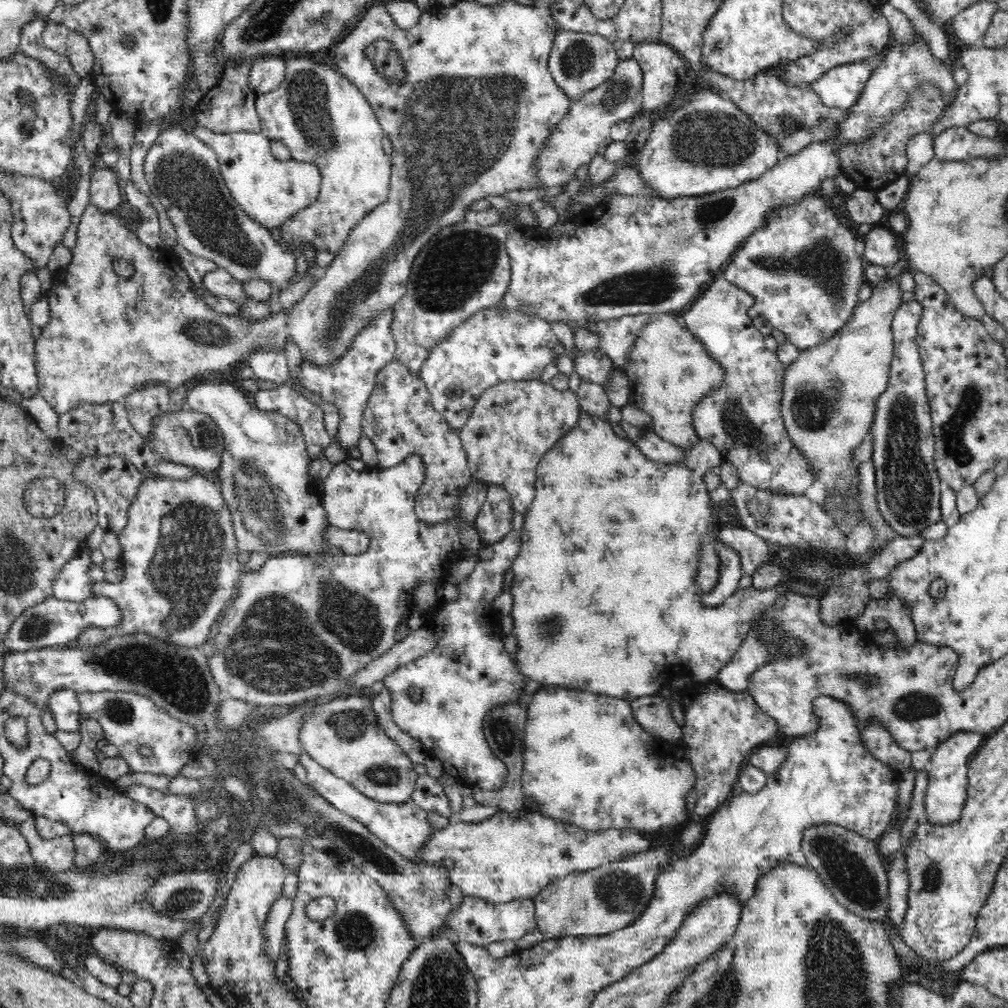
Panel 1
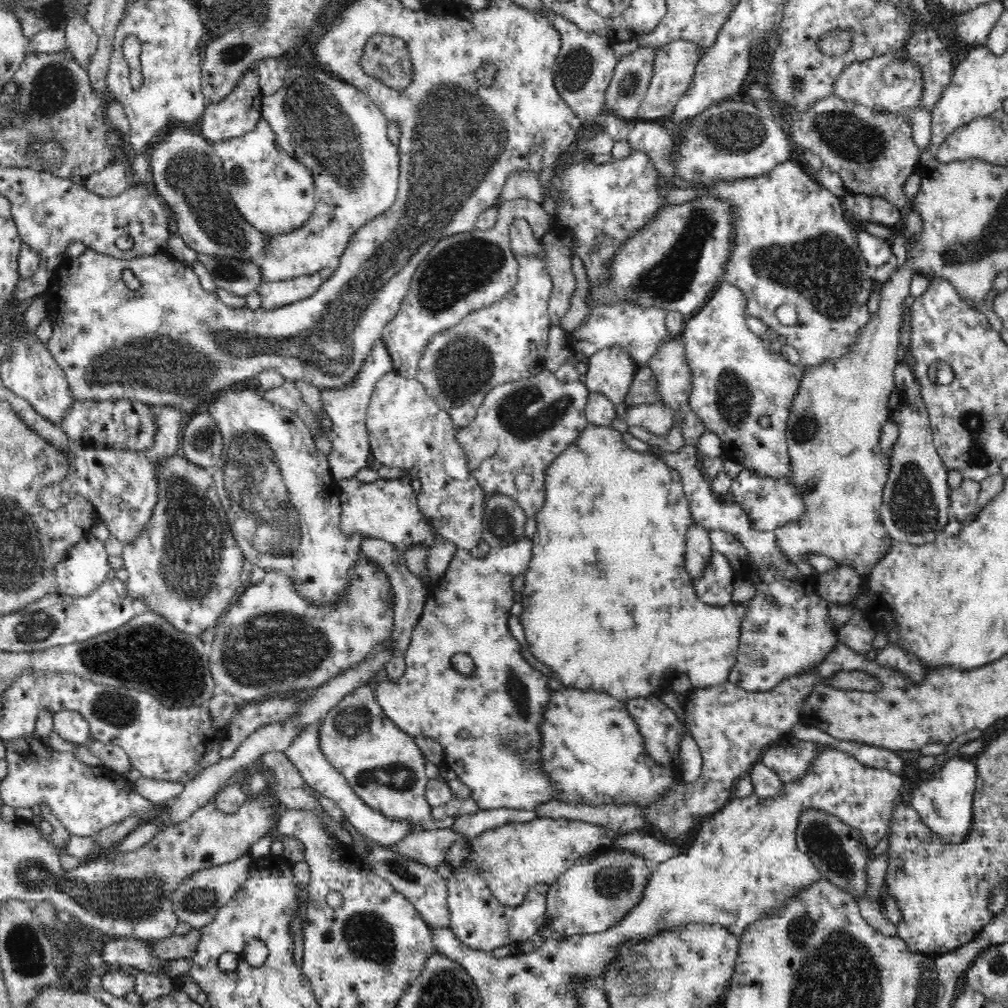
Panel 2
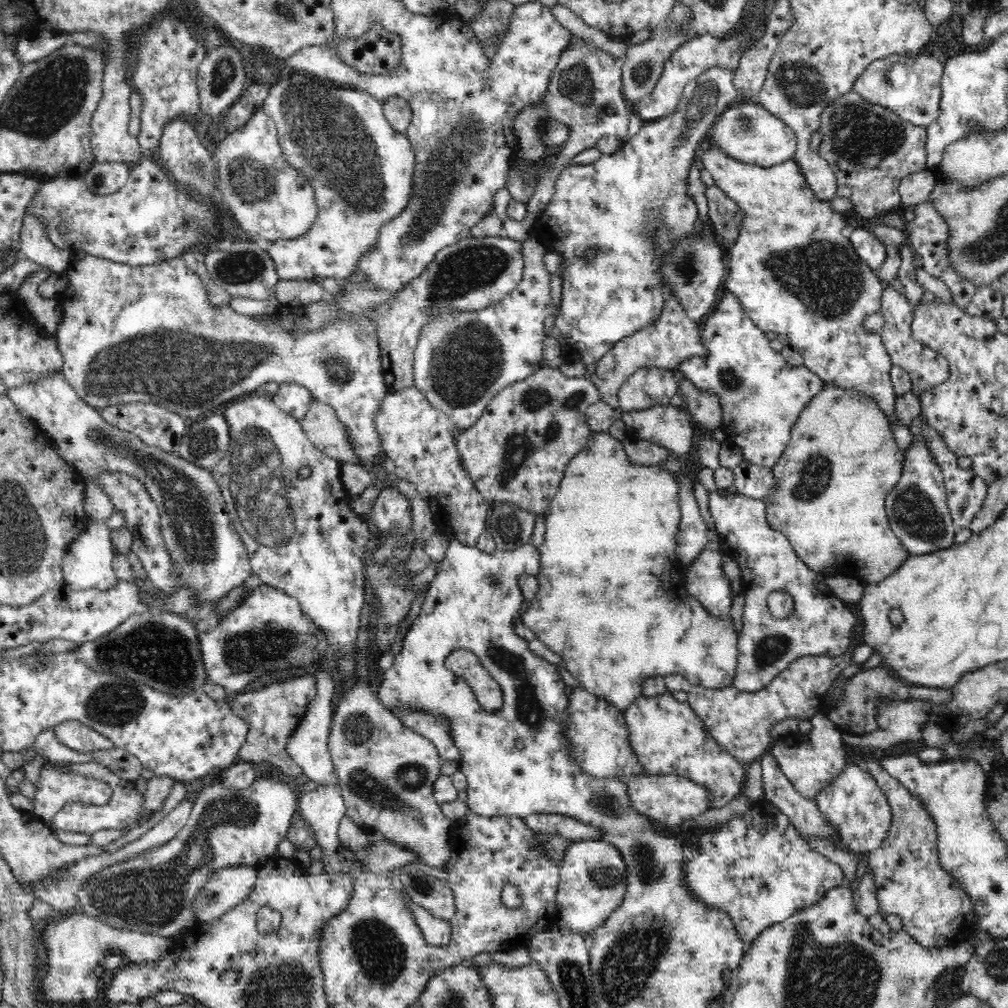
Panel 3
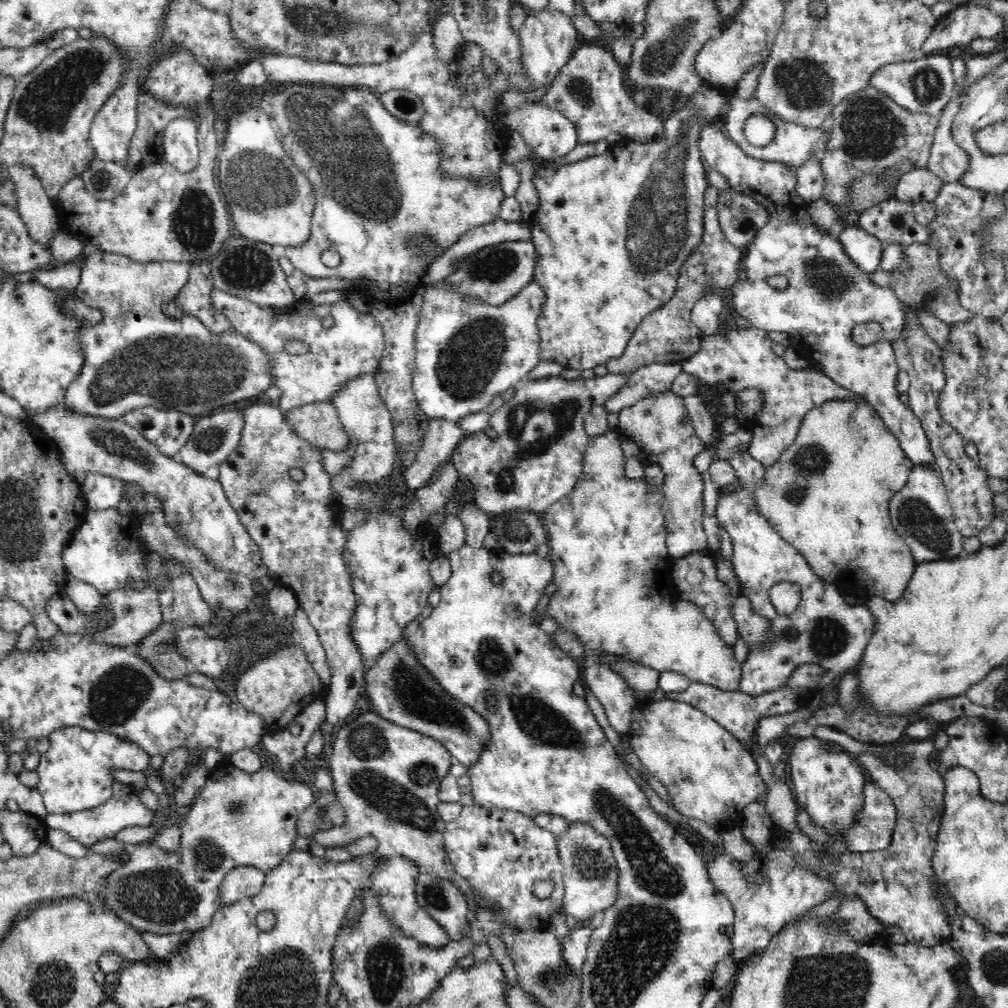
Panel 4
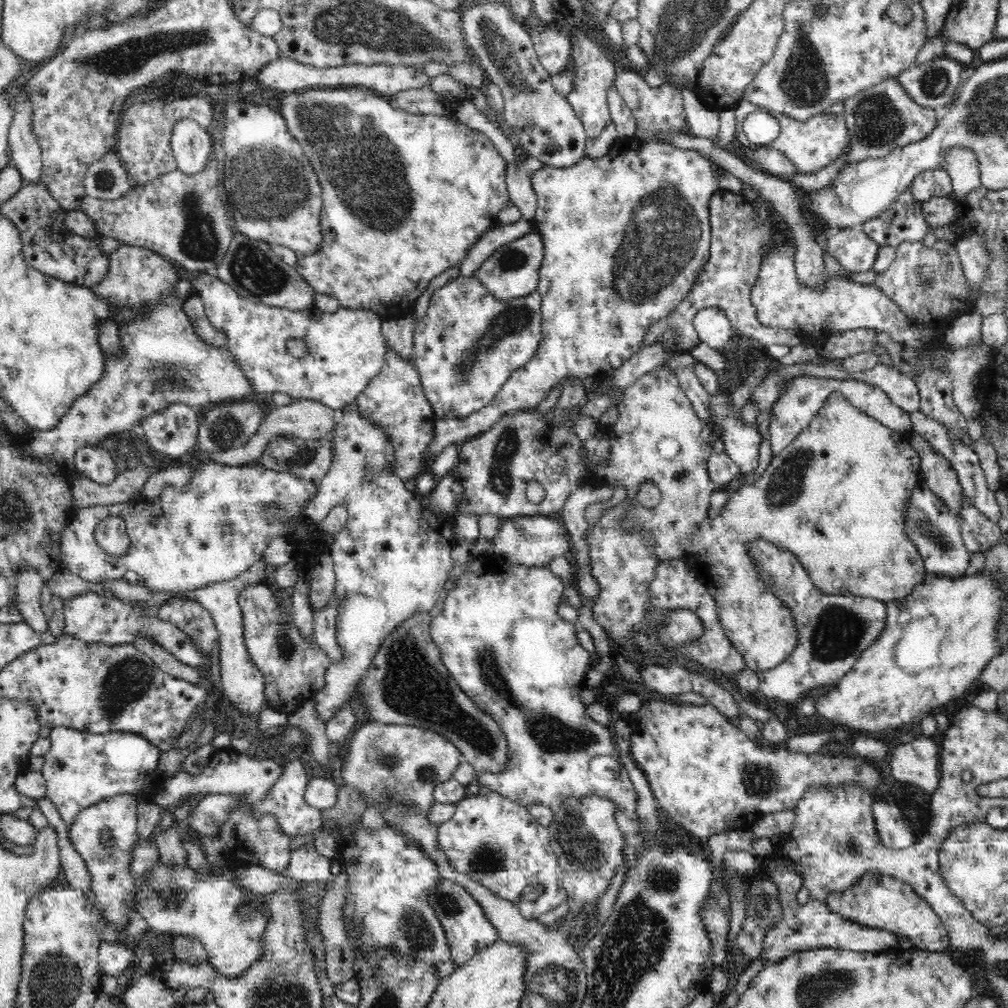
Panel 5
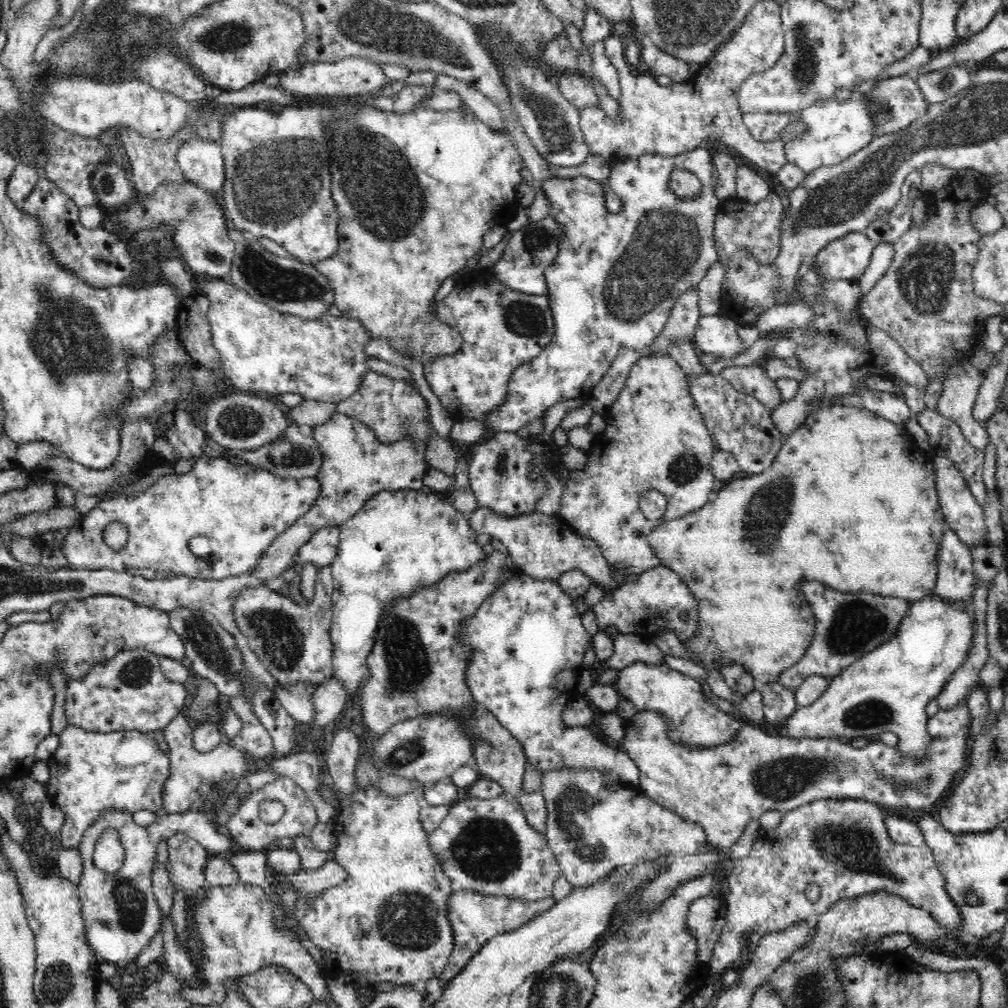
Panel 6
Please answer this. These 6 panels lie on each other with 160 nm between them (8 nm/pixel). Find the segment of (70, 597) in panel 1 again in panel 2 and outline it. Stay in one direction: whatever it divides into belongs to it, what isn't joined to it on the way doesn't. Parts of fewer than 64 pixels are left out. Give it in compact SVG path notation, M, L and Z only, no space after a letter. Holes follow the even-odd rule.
M89 533L67 550L67 557L56 565L58 590L63 595L88 596L107 580L110 570L104 542Z

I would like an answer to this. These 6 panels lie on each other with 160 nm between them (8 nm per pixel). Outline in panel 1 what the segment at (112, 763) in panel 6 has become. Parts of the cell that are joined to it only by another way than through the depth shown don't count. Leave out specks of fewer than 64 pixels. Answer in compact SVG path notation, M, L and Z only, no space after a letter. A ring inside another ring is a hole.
M62 688L50 694L50 712L54 716L54 724L63 732L78 732L82 728L82 710L77 693L71 689Z

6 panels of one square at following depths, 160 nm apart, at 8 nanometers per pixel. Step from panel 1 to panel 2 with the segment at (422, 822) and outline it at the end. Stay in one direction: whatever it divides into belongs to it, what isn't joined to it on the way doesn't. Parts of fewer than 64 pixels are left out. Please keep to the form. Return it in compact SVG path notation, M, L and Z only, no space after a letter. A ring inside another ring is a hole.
M324 717L312 727L303 729L303 732L286 748L285 754L289 757L289 760L298 768L300 775L306 781L309 787L317 790L319 794L326 798L331 798L344 813L345 818L354 825L356 831L358 831L363 837L366 837L373 842L380 843L382 846L393 846L394 844L401 842L408 837L408 834L413 832L413 826L410 821L402 821L402 819L390 818L380 811L366 805L354 789L350 786L350 783L346 780L346 777L330 765L330 762L324 757L322 749L320 748L320 724L324 722Z

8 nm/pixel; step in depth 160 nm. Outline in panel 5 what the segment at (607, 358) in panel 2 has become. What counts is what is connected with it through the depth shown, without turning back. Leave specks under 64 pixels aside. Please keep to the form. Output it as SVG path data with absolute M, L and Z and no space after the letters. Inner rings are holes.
M720 188L714 191L709 200L710 227L712 228L710 258L702 266L696 284L682 299L682 302L672 313L667 314L666 318L661 318L660 321L653 322L648 327L640 349L656 345L656 340L662 338L670 328L675 332L674 349L678 353L696 349L700 342L699 334L693 325L693 318L700 309L708 307L726 308L734 332L743 336L744 340L750 343L760 342L763 346L782 344L790 349L803 343L795 330L767 328L760 324L751 301L752 288L758 281L764 254L770 250L770 246L783 241L778 230L768 222L769 215L774 212L774 208L767 201L764 205L766 205L766 209L761 213L763 218L760 219L759 216L756 219L758 209L754 209L742 193L736 194Z

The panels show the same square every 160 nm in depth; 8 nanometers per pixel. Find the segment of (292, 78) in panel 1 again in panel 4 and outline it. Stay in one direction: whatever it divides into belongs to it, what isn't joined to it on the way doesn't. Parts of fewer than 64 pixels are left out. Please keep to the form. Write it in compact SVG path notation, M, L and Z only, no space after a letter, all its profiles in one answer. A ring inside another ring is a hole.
M290 84L290 88L286 88L284 92L278 92L278 94L272 94L272 96L264 96L262 98L262 104L256 104L256 106L262 109L266 114L269 114L278 123L284 144L284 150L286 154L295 162L296 166L300 169L302 174L308 177L314 188L314 196L316 198L315 207L313 211L313 218L311 222L312 232L310 238L302 244L302 246L286 246L279 249L294 268L297 268L300 272L312 279L318 278L333 278L339 280L346 280L355 283L354 286L350 286L347 290L351 292L355 298L362 298L368 304L372 304L374 301L382 301L390 303L390 305L399 305L405 303L406 298L416 292L416 288L422 284L423 277L426 275L427 268L434 262L434 255L428 257L420 257L416 253L416 245L410 243L412 236L418 236L422 234L431 238L435 244L439 245L441 250L448 250L452 247L460 238L470 232L474 228L481 226L485 223L494 222L500 216L501 204L505 199L504 191L501 187L501 181L488 180L486 184L476 184L473 180L462 180L461 178L453 178L453 176L445 176L441 172L439 153L439 144L437 140L423 132L423 130L415 124L410 124L404 120L398 120L394 118L382 104L379 99L379 95L369 87L347 87L344 90L334 90L334 88L318 88L318 86L308 86L308 84ZM326 250L336 251L342 258L340 263L335 267L328 267L322 262L322 253Z

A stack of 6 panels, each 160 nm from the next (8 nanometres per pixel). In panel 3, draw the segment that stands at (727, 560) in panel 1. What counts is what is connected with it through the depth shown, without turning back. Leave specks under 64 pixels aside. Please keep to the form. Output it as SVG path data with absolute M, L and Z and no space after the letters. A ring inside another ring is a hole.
M706 548L682 574L691 596L716 617L730 615L732 606L732 590L722 568L722 556L721 551Z

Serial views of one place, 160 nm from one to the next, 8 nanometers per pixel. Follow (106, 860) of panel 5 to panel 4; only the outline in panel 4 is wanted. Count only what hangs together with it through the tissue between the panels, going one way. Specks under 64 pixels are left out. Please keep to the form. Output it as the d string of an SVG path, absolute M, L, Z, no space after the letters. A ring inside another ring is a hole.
M120 781L113 782L113 795L105 803L100 804L100 806L47 819L50 828L63 830L72 839L88 848L89 851L98 840L114 838L120 830L130 829L134 826L151 826L153 822L154 811L142 803L139 791Z

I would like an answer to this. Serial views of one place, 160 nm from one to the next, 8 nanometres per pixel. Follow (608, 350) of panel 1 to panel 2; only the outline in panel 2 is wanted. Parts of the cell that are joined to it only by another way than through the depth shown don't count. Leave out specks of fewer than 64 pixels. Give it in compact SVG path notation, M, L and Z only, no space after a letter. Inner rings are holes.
M589 296L586 303L590 307L590 316L582 326L574 332L567 332L566 337L570 341L570 347L574 352L582 352L587 358L594 356L598 350L611 347L620 347L630 355L630 359L643 367L647 365L650 358L658 352L661 340L668 336L666 328L667 312L660 308L644 308L629 302L618 302L618 304L599 304L591 302Z

